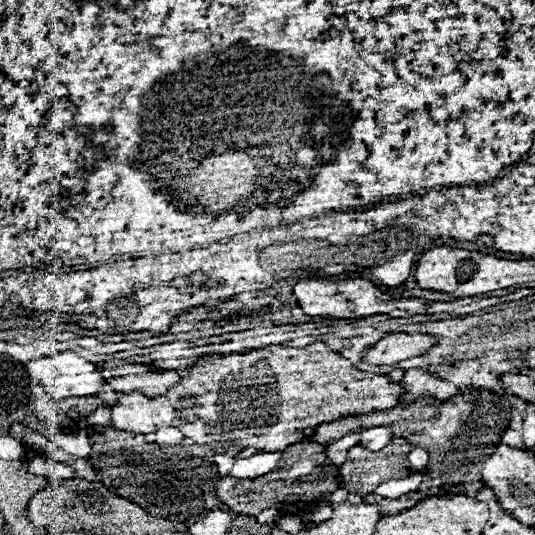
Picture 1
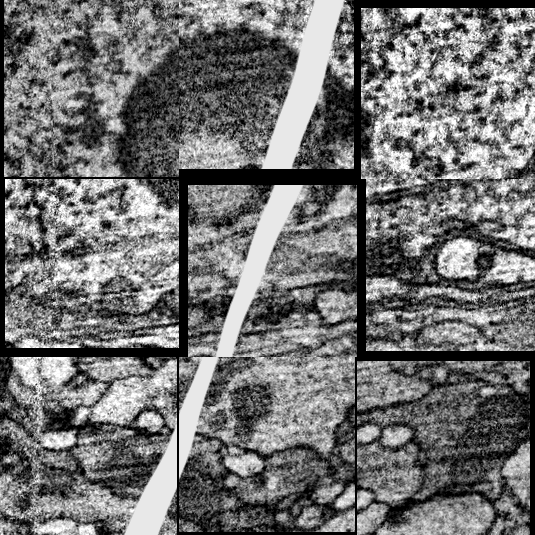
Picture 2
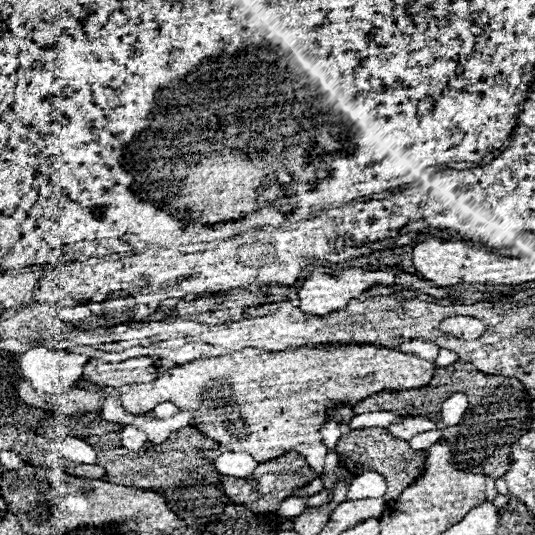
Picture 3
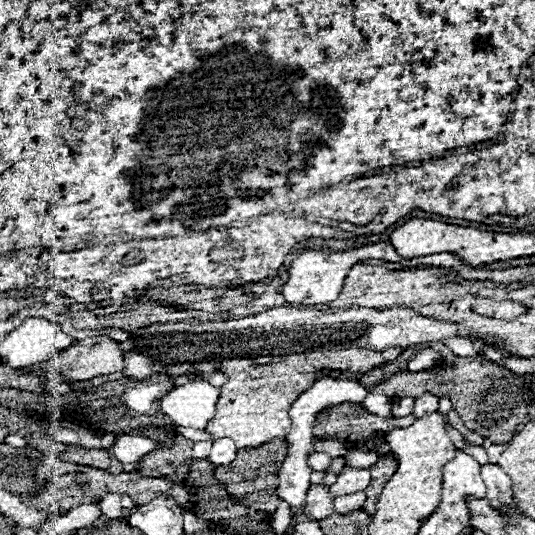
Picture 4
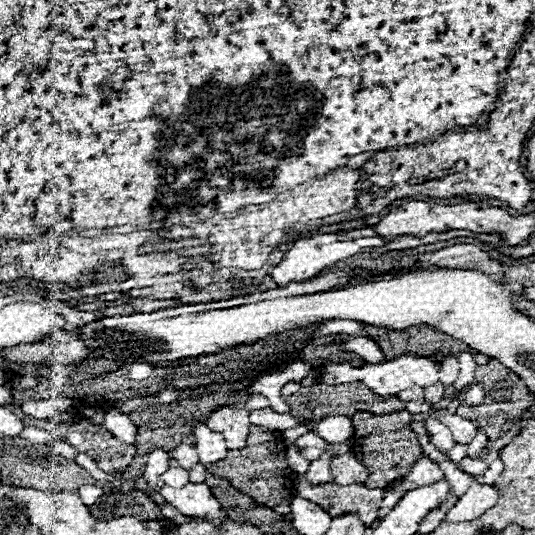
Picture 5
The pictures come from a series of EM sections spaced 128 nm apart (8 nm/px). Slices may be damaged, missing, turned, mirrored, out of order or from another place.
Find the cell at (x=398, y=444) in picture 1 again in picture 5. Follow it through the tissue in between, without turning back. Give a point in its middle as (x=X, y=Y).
(x=316, y=403)

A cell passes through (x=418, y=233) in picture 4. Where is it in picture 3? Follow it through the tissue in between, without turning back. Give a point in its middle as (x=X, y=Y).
(x=443, y=261)

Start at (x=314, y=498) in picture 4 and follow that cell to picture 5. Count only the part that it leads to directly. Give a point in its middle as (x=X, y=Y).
(x=318, y=473)

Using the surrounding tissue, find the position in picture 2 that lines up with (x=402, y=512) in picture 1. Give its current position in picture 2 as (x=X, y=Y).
(x=408, y=520)

